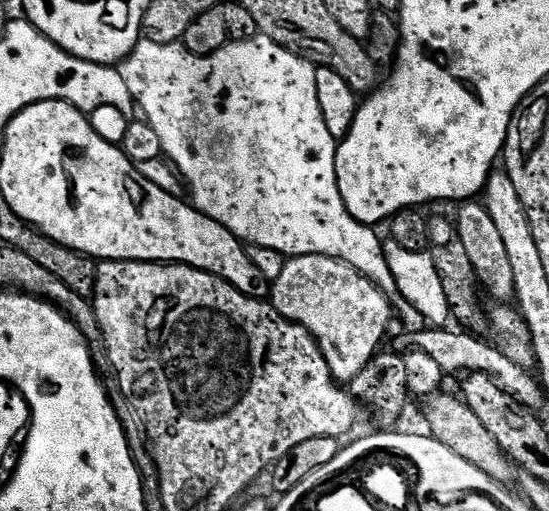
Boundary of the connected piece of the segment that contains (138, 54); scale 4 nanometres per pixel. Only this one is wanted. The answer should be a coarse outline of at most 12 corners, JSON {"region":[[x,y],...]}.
{"region":[[265,35],[119,64],[192,206],[282,257],[384,258],[316,67]]}

